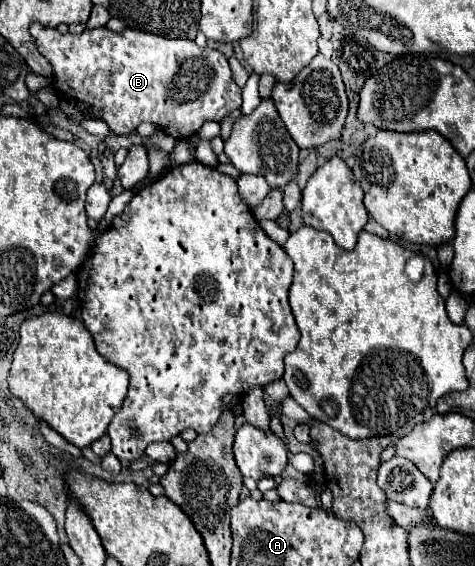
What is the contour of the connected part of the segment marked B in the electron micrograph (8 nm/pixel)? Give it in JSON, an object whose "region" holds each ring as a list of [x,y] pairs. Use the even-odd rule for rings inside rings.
{"region":[[[38,23],[30,27],[36,39],[38,51],[54,67],[52,79],[58,93],[66,99],[82,101],[92,107],[94,113],[100,111],[102,119],[116,135],[130,135],[144,121],[158,125],[162,131],[182,141],[198,133],[208,121],[220,123],[234,109],[242,105],[242,89],[236,85],[232,69],[224,53],[214,49],[202,49],[188,39],[168,39],[154,33],[140,33],[136,29],[124,29],[122,33],[112,33],[106,27],[84,31],[80,35],[60,33],[58,29],[46,29]]]}

